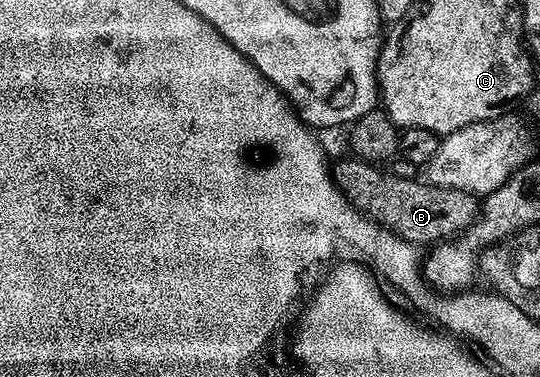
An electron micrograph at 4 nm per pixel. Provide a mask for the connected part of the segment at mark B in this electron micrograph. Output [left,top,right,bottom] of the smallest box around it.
[333,158,480,244]

